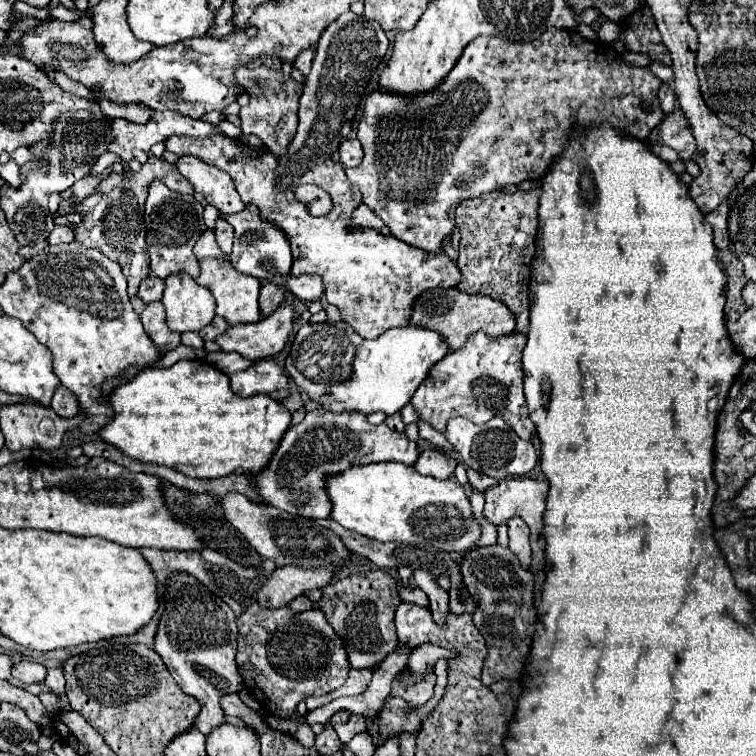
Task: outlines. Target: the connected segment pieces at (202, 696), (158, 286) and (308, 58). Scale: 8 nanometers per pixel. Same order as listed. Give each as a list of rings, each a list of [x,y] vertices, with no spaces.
[[[173,572],[165,584],[165,610],[161,614],[155,652],[163,658],[165,666],[173,674],[175,682],[187,694],[199,698],[201,712],[195,718],[195,728],[209,734],[213,728],[225,722],[225,714],[219,706],[223,694],[241,690],[241,676],[235,666],[237,652],[237,624],[233,610],[215,594],[207,590],[195,576],[187,572]]]
[[[149,276],[143,286],[139,286],[139,298],[145,302],[145,304],[151,304],[151,302],[159,302],[161,300],[161,294],[163,294],[163,288],[165,288],[165,282],[157,276]]]
[[[315,48],[303,50],[303,52],[295,58],[293,66],[295,66],[297,70],[301,70],[303,74],[309,74],[309,70],[311,70],[311,62],[313,62],[313,56],[315,56]]]

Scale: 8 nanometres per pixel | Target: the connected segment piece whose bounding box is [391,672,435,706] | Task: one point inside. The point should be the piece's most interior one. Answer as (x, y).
(419, 694)

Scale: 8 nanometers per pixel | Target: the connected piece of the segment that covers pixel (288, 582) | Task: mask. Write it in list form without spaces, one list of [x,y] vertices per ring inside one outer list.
[[[297,566],[277,568],[259,588],[257,602],[261,608],[283,608],[309,588],[323,588],[331,580],[331,570],[303,570]]]

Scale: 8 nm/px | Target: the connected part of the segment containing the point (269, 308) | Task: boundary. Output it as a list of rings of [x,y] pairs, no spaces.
[[[263,282],[263,284],[261,284],[259,306],[261,306],[263,316],[273,314],[283,302],[285,302],[285,294],[279,290],[277,284],[273,284],[273,282]]]

